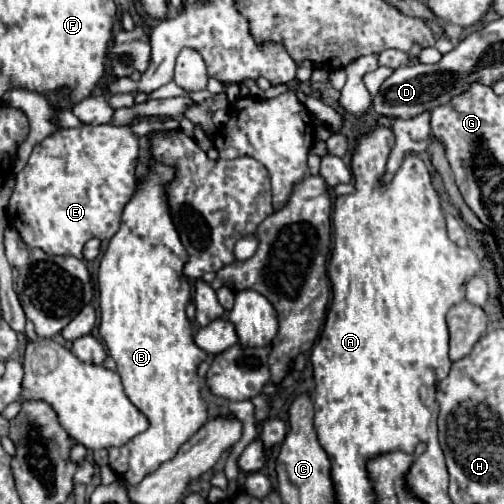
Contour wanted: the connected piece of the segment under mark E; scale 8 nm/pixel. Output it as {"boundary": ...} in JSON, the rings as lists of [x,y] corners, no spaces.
{"boundary":[[[83,124],[79,128],[55,132],[33,148],[27,166],[17,174],[17,184],[7,206],[9,226],[15,228],[19,238],[31,248],[41,248],[51,256],[75,256],[81,260],[87,240],[111,240],[111,236],[119,230],[123,208],[135,190],[137,156],[137,136],[129,126],[115,128],[111,124]]]}

